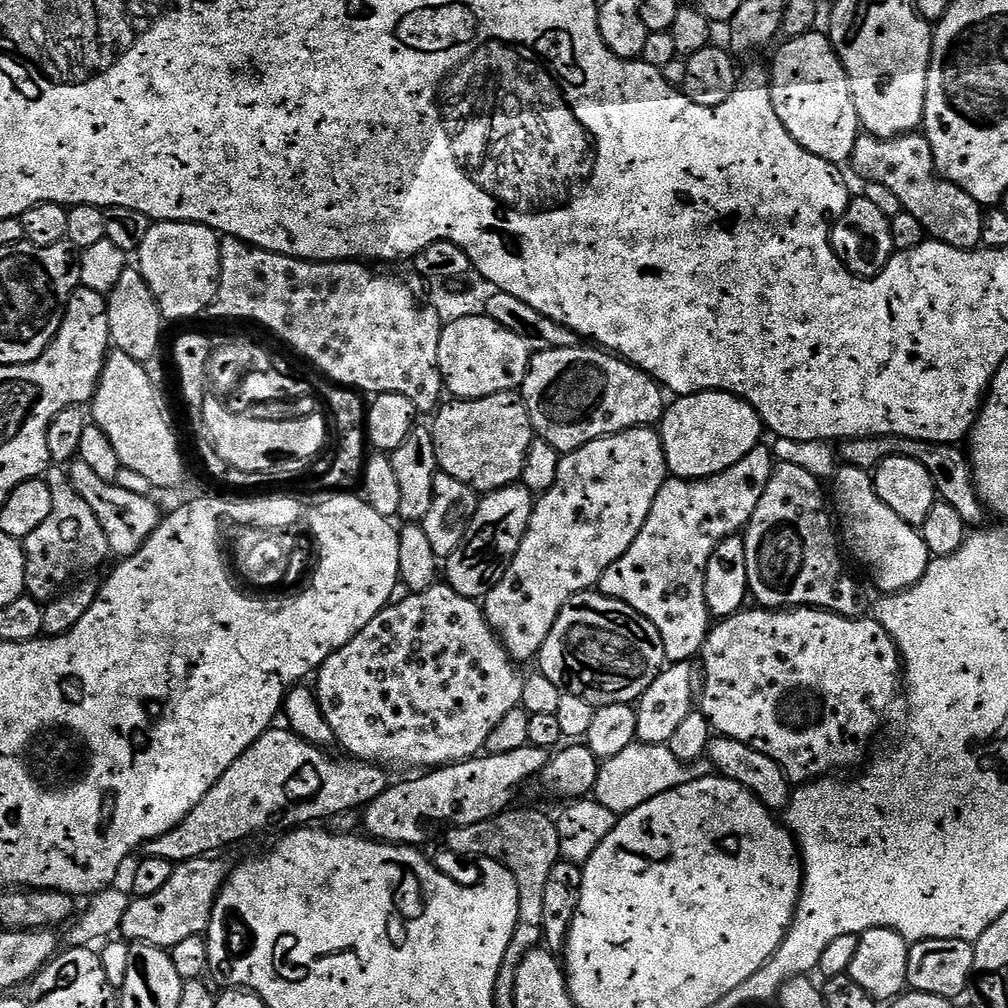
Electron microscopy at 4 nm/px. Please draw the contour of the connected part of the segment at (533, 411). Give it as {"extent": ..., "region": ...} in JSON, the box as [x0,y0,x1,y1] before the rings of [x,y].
{"extent":[522,346,666,454],"region":[[[596,346],[575,348],[549,348],[546,352],[535,353],[528,365],[528,373],[522,385],[522,399],[528,407],[528,416],[539,439],[550,442],[562,454],[567,454],[615,432],[631,428],[647,428],[659,425],[666,407],[666,392],[652,377],[646,375],[635,364],[621,360]]]}

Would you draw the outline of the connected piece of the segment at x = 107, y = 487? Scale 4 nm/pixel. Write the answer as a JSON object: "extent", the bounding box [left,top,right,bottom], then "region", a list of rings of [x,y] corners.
{"extent":[66,458,162,557],"region":[[[79,458],[67,465],[66,471],[74,490],[78,490],[78,494],[82,494],[82,498],[86,501],[86,506],[94,510],[106,534],[108,551],[113,557],[133,556],[144,545],[146,538],[150,538],[150,534],[154,534],[154,530],[160,525],[162,511],[160,512],[152,496],[130,494],[130,490],[122,490],[115,482],[98,478],[98,474],[94,474],[94,470],[90,470],[90,466],[86,466],[86,462],[82,462]]]}

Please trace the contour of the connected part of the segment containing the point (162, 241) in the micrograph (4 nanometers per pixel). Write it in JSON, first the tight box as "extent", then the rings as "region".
{"extent":[134,220,220,321],"region":[[[185,220],[153,222],[150,230],[146,230],[146,238],[142,241],[140,251],[135,253],[134,260],[142,278],[146,278],[165,321],[192,320],[211,309],[220,285],[220,241],[216,229],[204,224],[187,224]]]}

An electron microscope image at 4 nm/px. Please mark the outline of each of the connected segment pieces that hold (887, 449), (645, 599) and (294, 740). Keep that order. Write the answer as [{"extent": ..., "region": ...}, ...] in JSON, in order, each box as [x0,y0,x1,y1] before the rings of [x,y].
[{"extent":[838,436,986,526],"region":[[[863,436],[857,440],[845,440],[839,445],[838,456],[847,467],[860,468],[871,473],[886,458],[914,458],[930,474],[936,487],[936,495],[946,501],[958,514],[962,514],[965,525],[980,526],[986,513],[986,505],[976,492],[976,483],[972,480],[972,465],[969,457],[960,453],[959,447],[950,444],[931,444],[914,438],[901,436]]]},{"extent":[599,446,773,664],"region":[[[761,446],[717,476],[705,480],[665,479],[638,538],[602,574],[599,591],[626,602],[642,618],[654,622],[658,634],[662,634],[668,664],[687,664],[703,653],[710,631],[704,581],[710,554],[727,536],[747,529],[758,498],[762,498],[762,490],[770,482],[773,467],[771,447]]]},{"extent":[143,726,390,866],"region":[[[273,726],[232,763],[230,770],[226,770],[226,774],[222,774],[222,778],[218,778],[218,782],[214,782],[210,790],[206,790],[206,798],[202,798],[202,802],[198,802],[198,806],[194,806],[194,810],[190,810],[190,814],[186,814],[186,818],[182,818],[182,822],[178,822],[172,832],[162,834],[145,844],[143,855],[166,858],[166,862],[174,866],[185,864],[187,860],[202,860],[209,854],[219,853],[216,852],[219,848],[228,848],[231,844],[262,831],[271,820],[284,820],[283,827],[292,830],[297,826],[315,825],[320,822],[316,820],[328,820],[331,816],[340,816],[343,812],[354,811],[355,808],[363,809],[370,802],[374,802],[378,794],[386,791],[390,777],[375,762],[343,759],[335,760],[325,749],[298,738],[287,727]]]}]

